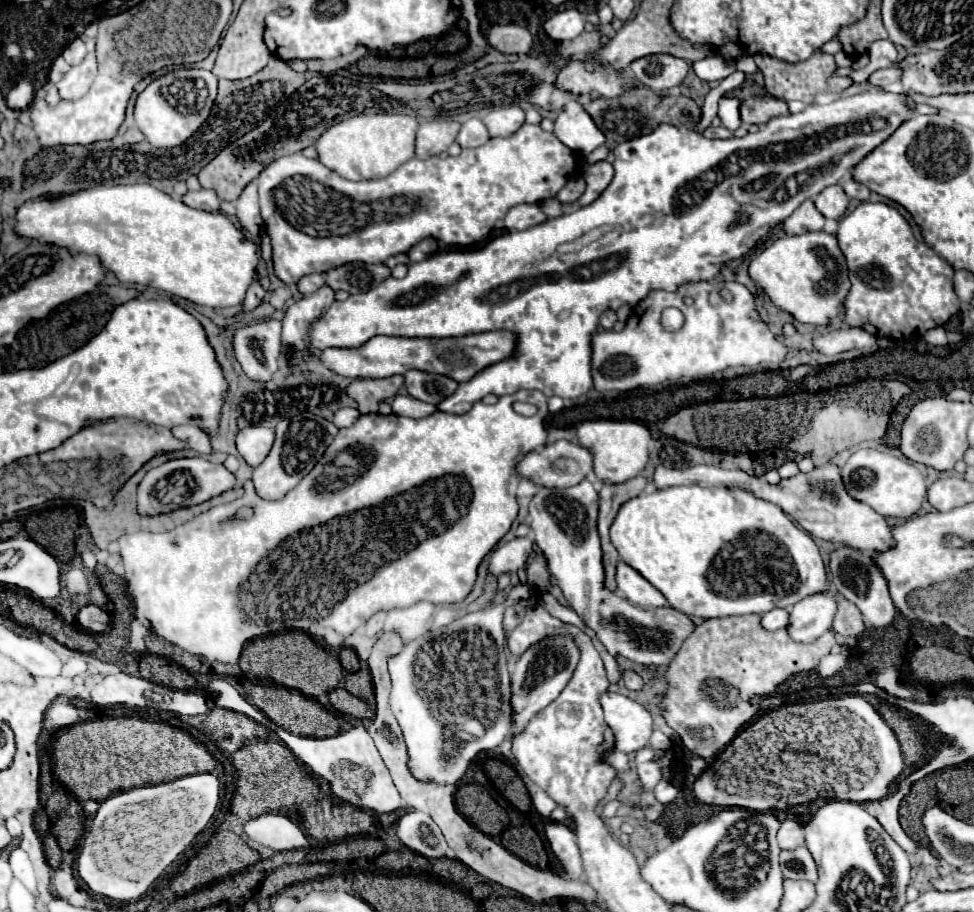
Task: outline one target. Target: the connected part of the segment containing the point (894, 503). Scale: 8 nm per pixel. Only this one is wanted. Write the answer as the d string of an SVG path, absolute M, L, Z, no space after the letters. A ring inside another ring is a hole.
M859 449L857 453L853 453L849 457L849 461L843 465L841 473L843 473L843 481L847 485L847 491L855 499L871 505L883 517L895 517L895 519L913 517L919 511L923 497L927 493L925 477L915 465L901 461L893 455L881 453L877 449Z

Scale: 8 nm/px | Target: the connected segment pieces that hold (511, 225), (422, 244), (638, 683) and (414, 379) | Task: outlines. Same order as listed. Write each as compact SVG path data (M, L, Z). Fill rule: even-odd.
M515 205L505 217L505 227L509 231L513 231L513 229L525 231L543 221L547 221L547 215L541 211L539 205Z
M429 237L429 239L419 241L415 247L411 247L411 251L409 251L409 259L411 259L411 263L417 263L417 261L427 259L427 257L433 255L435 251L437 251L437 241Z
M625 671L623 681L625 681L627 689L635 689L635 691L643 689L643 677L639 673L635 673L635 671Z
M411 369L405 373L405 385L411 397L433 405L439 405L445 397L455 393L455 389L459 387L459 383L451 377L417 371L417 369Z

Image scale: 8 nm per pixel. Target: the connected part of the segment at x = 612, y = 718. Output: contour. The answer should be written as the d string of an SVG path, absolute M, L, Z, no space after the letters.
M609 691L603 693L601 705L605 711L605 721L615 733L615 749L633 753L649 743L653 717L643 705L621 693Z

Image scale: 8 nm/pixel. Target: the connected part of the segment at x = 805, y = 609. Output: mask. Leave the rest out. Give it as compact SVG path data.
M817 593L801 599L789 613L787 633L797 643L813 643L831 629L837 611L835 593Z

